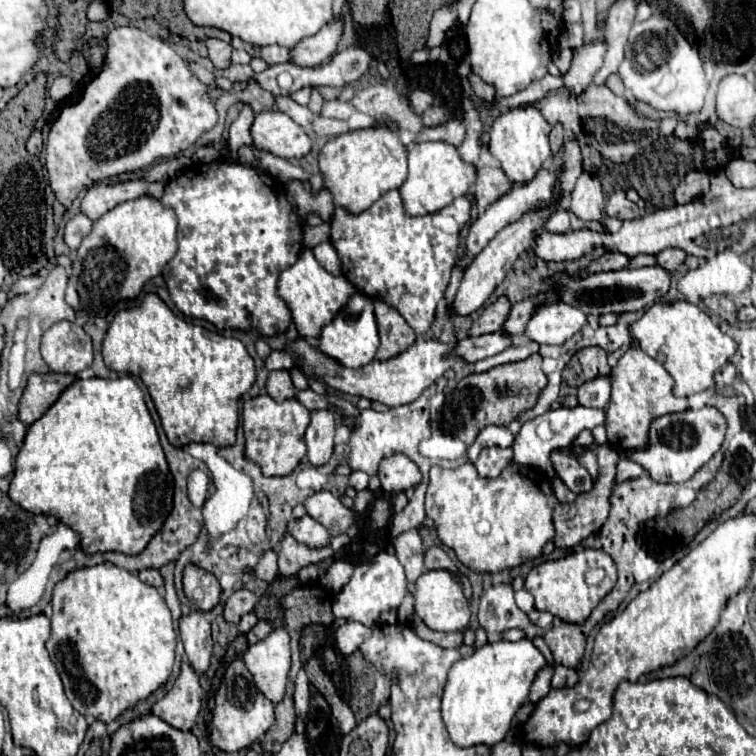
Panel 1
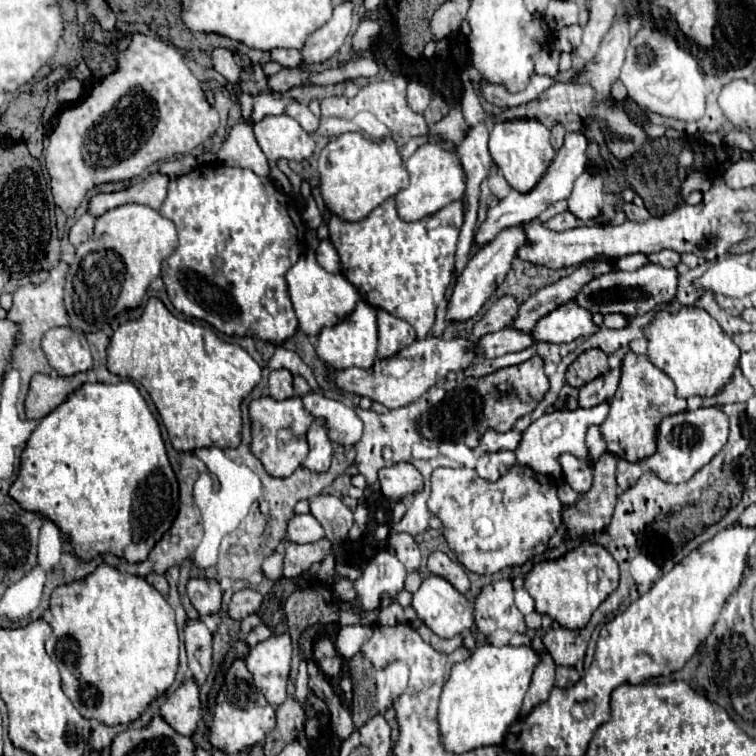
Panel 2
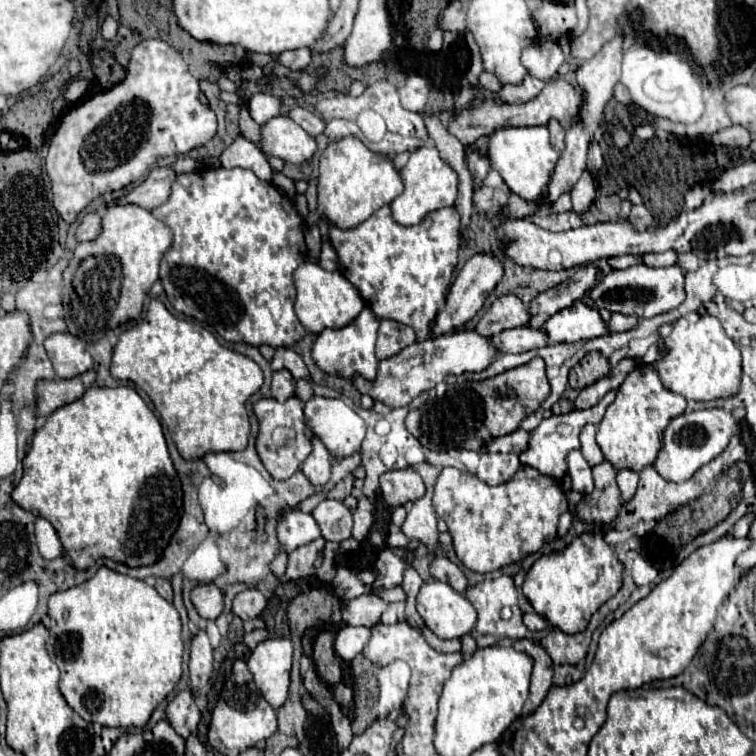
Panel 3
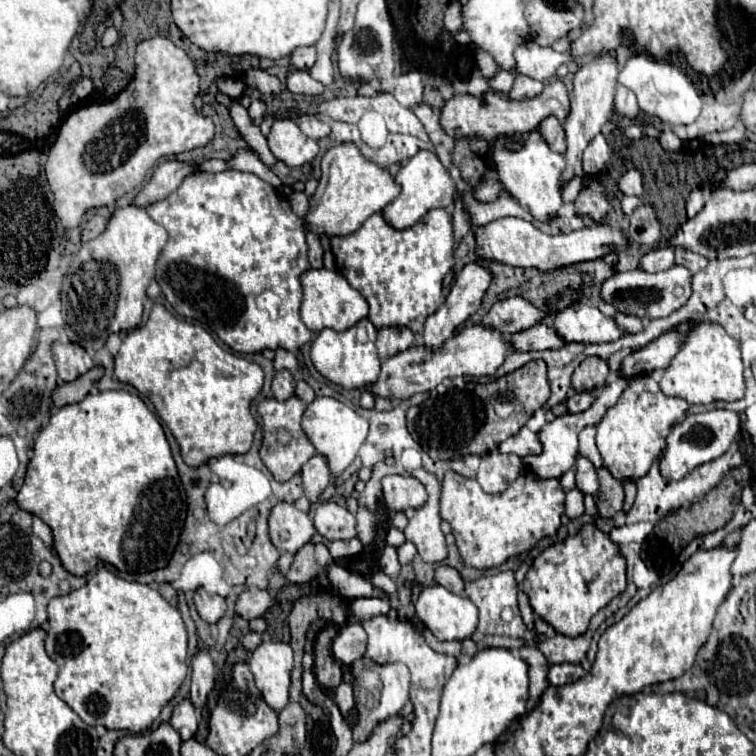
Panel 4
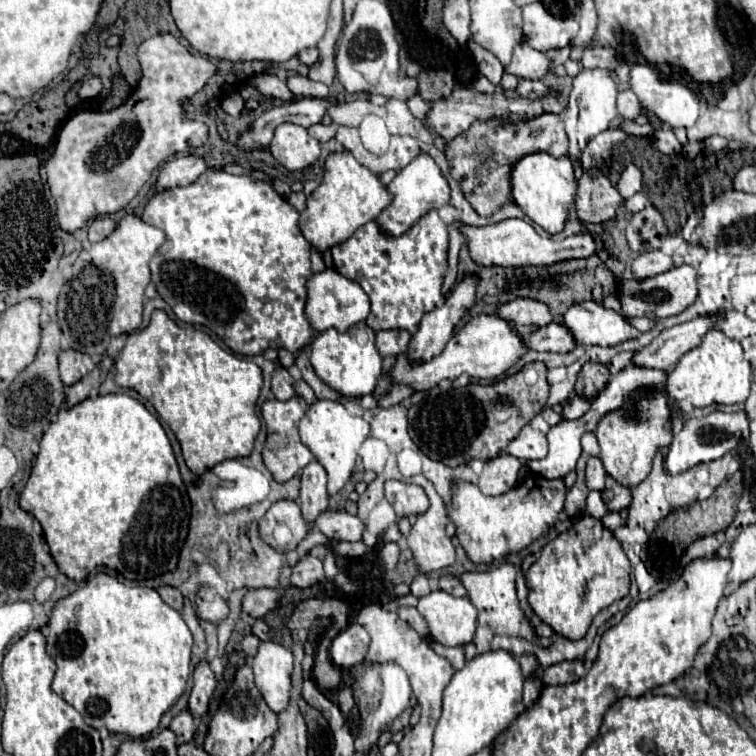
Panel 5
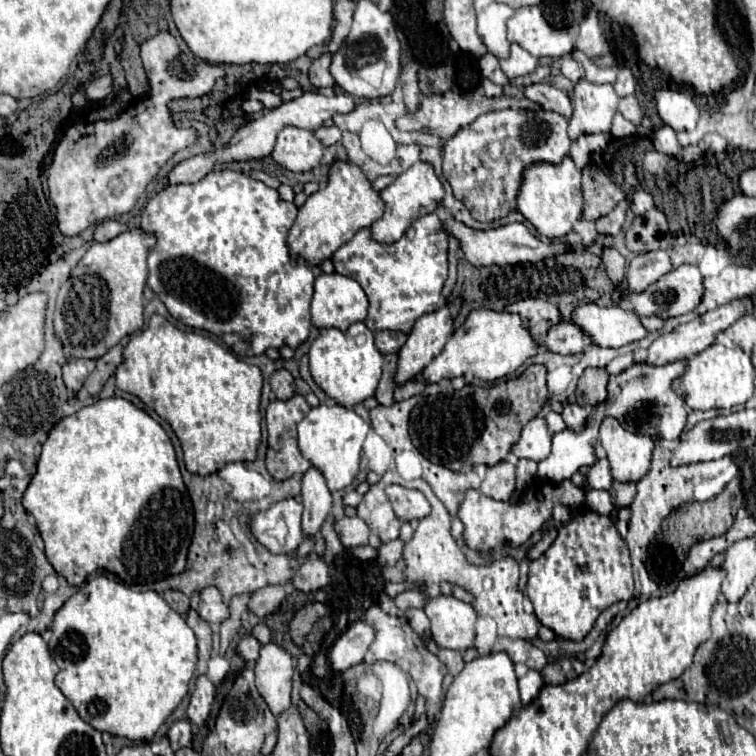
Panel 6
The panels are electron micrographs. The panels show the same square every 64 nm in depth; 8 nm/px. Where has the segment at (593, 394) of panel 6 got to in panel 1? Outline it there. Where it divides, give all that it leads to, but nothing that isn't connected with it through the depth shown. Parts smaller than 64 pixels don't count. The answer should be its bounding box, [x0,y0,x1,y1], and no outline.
[564,348,610,386]

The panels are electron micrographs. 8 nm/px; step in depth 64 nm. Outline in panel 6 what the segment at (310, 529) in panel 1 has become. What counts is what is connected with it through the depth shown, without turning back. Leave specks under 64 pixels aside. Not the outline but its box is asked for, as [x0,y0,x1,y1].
[248,498,302,554]

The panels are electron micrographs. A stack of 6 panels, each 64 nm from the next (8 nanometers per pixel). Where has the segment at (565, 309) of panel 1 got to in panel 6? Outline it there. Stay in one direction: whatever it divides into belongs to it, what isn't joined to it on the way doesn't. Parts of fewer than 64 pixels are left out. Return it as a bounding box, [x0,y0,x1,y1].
[572,304,648,348]

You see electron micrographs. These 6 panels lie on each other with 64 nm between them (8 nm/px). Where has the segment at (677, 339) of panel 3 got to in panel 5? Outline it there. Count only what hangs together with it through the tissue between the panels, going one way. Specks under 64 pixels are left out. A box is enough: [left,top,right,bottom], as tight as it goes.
[666,330,752,408]

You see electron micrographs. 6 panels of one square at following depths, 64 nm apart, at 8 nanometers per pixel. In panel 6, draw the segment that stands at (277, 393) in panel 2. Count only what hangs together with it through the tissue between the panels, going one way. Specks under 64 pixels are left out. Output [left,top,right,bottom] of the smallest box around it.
[270,370,296,400]

